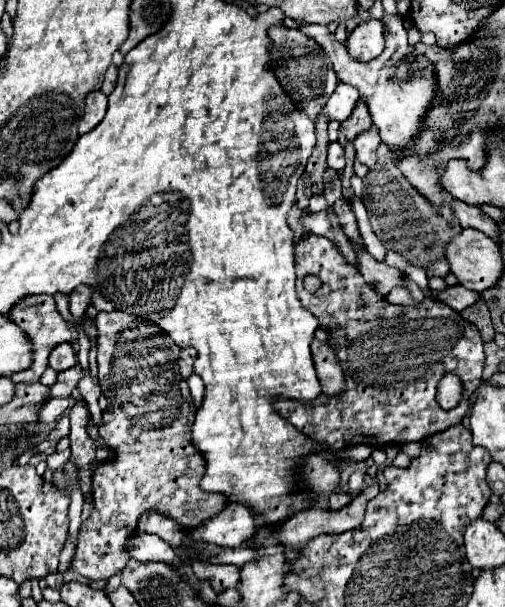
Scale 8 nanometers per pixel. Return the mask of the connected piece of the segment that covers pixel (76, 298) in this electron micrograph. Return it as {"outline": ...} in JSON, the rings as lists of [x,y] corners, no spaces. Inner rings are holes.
{"outline":[[[78,286],[70,294],[70,312],[72,316],[84,316],[86,308],[92,304],[92,288],[90,286]]]}

